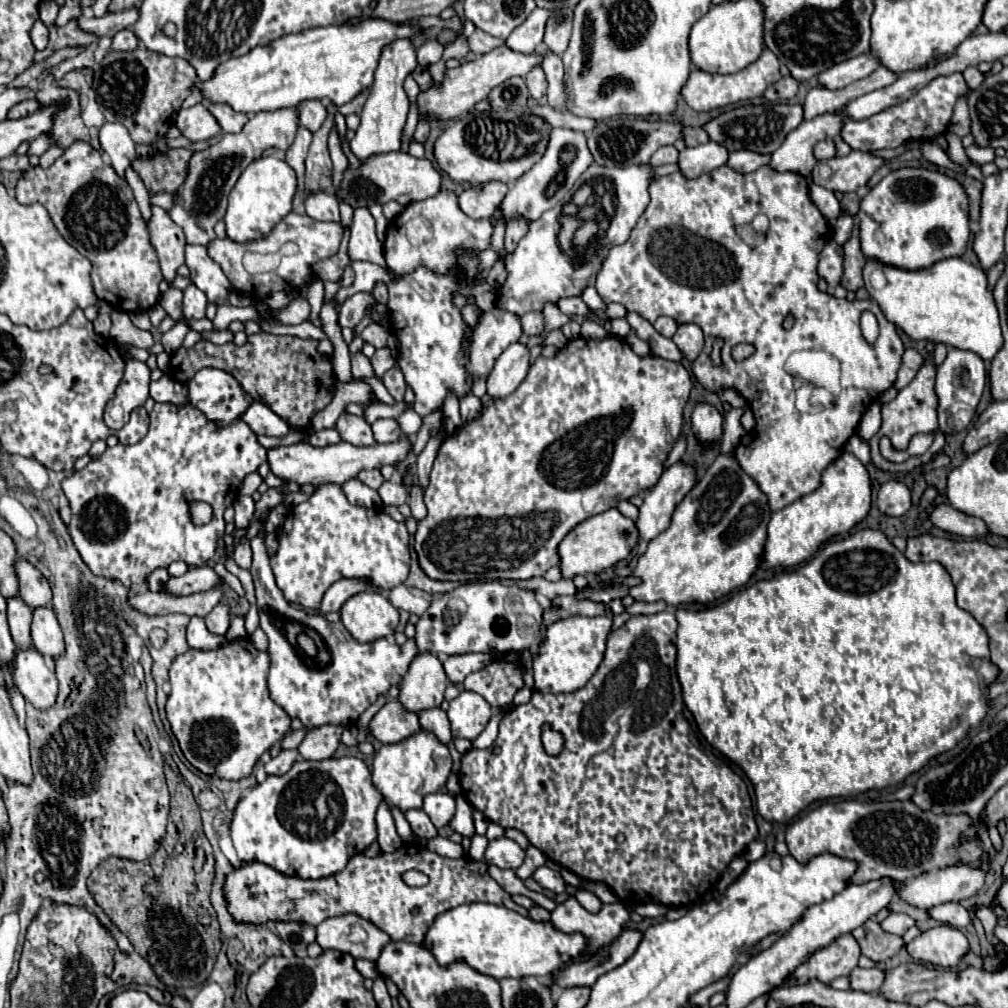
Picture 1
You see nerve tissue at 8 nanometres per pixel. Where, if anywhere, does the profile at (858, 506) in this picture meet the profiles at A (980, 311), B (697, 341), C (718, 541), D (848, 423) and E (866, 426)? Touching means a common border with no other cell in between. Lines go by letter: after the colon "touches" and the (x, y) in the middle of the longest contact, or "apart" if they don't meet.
A: apart
B: apart
C: touches (765, 539)
D: touches (815, 489)
E: apart

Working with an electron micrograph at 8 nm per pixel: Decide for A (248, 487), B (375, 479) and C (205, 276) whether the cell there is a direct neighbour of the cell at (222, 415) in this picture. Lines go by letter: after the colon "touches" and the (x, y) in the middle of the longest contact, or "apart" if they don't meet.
A: apart
B: apart
C: apart

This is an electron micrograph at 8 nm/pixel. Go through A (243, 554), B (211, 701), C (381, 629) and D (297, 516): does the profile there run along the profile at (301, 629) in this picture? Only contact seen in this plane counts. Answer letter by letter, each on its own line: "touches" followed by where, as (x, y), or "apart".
A: touches (252, 555)
B: touches (269, 691)
C: touches (357, 640)
D: touches (283, 593)

